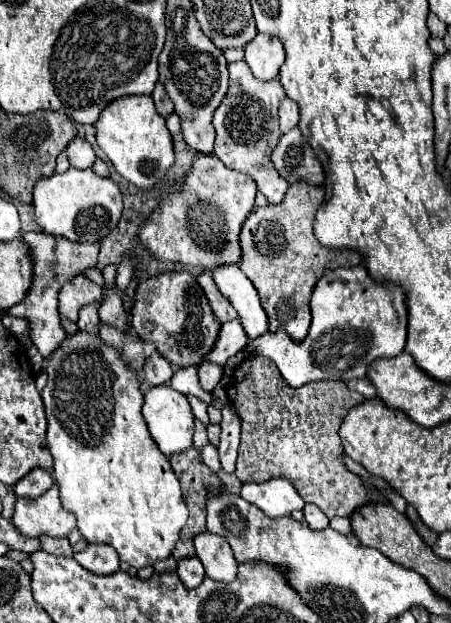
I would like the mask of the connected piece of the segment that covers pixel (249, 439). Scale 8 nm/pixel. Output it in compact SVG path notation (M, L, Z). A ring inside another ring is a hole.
M252 355L234 371L228 383L228 397L242 421L236 471L242 483L262 483L284 477L296 485L296 491L306 503L318 505L328 517L350 517L362 503L372 499L382 501L362 487L340 457L344 451L338 429L344 415L364 401L364 397L350 391L344 381L318 381L294 389L280 379L280 371L276 371L270 359Z

